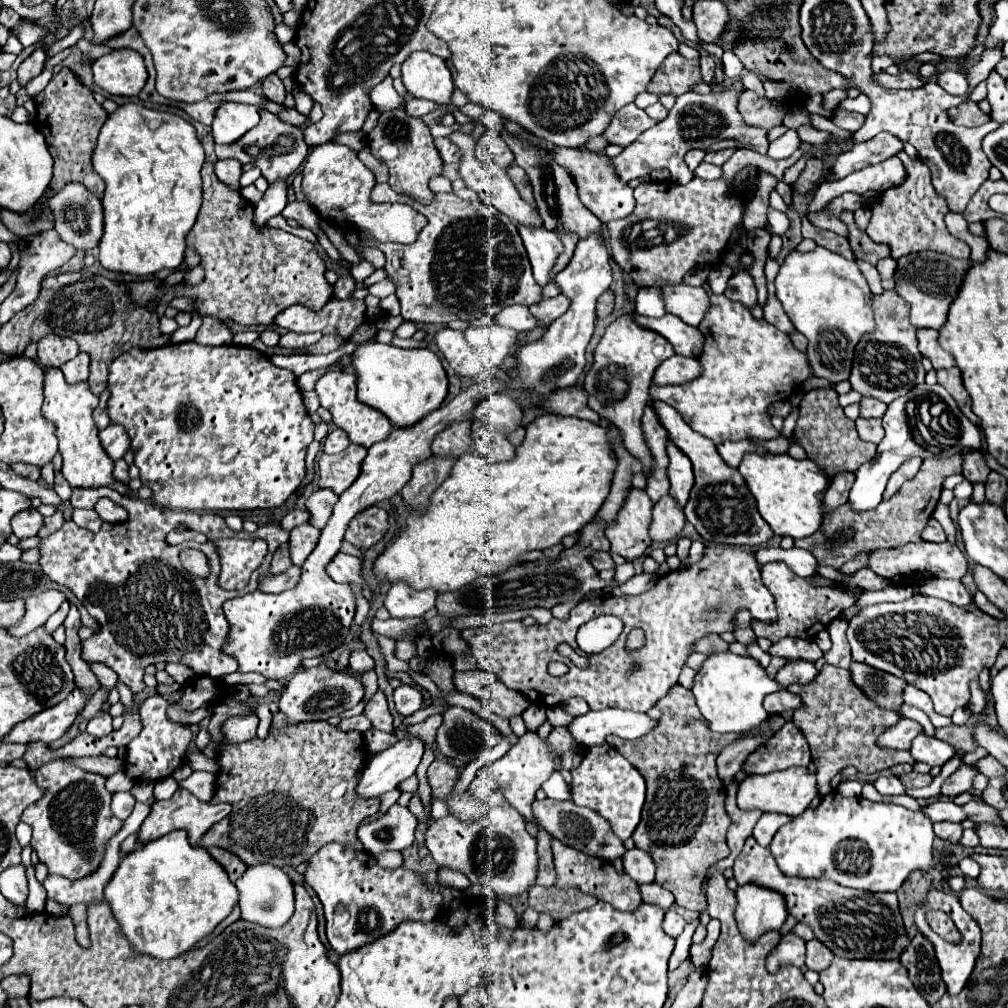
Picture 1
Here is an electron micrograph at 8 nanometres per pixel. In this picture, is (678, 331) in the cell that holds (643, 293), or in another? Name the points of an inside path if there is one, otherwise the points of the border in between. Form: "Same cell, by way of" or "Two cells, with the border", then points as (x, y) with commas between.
Two cells, with the border (635, 311), (638, 314), (646, 315), (649, 317), (662, 317), (665, 313)

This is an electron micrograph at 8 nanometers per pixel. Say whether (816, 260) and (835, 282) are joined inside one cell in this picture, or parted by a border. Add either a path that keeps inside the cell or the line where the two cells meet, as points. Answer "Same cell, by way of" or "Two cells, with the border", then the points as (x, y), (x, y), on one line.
Same cell, by way of (819, 276)

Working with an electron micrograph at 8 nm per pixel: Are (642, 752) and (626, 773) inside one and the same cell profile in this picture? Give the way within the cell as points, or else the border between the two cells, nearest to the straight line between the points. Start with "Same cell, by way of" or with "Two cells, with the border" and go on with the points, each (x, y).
Two cells, with the border (605, 743), (610, 744), (628, 762), (631, 762), (642, 773), (646, 781), (647, 792), (641, 820), (631, 838)

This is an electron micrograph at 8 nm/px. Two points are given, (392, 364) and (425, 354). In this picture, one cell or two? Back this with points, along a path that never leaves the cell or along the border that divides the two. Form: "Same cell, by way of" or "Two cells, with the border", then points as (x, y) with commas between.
Same cell, by way of (408, 372)

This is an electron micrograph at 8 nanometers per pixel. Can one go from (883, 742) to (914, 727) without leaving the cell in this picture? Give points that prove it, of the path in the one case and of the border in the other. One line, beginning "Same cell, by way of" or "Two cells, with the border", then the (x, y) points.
Same cell, by way of (903, 727)

